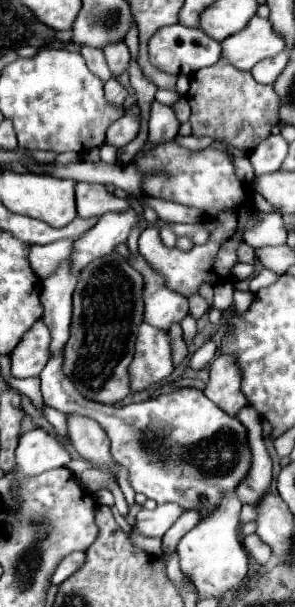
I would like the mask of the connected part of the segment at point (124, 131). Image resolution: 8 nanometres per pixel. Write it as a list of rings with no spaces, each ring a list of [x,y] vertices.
[[[131,104],[129,114],[123,114],[117,122],[113,122],[113,126],[109,126],[105,142],[123,148],[137,136],[139,128],[141,128],[141,108],[139,104]]]

